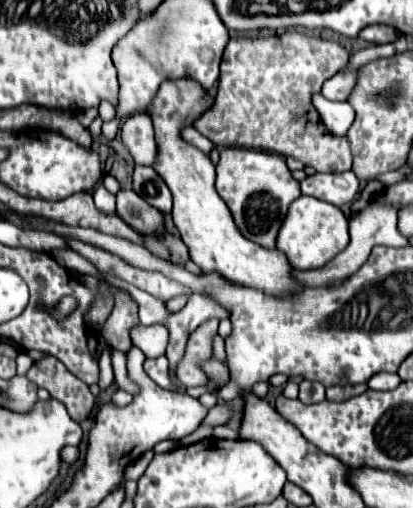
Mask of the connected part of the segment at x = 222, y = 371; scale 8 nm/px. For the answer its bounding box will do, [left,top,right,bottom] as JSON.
[201,357,231,393]

